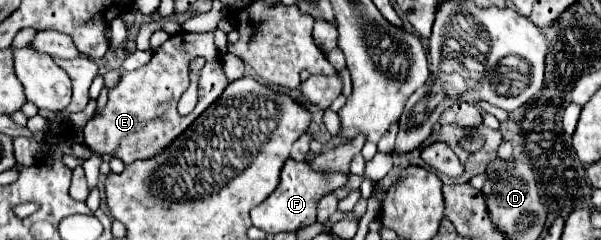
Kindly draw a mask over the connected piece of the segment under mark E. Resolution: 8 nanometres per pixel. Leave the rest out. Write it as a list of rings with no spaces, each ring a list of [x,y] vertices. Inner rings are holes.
[[[177,32],[171,36],[151,58],[151,62],[135,72],[125,72],[117,88],[109,90],[109,100],[101,114],[95,114],[85,126],[85,146],[97,154],[111,154],[123,164],[131,164],[135,160],[155,158],[171,144],[171,140],[179,138],[187,126],[209,106],[213,104],[229,80],[223,74],[221,56],[213,44],[213,32]],[[193,58],[205,58],[203,68],[199,70],[199,102],[195,110],[181,118],[177,114],[177,102],[181,94],[189,88],[189,62]]]

